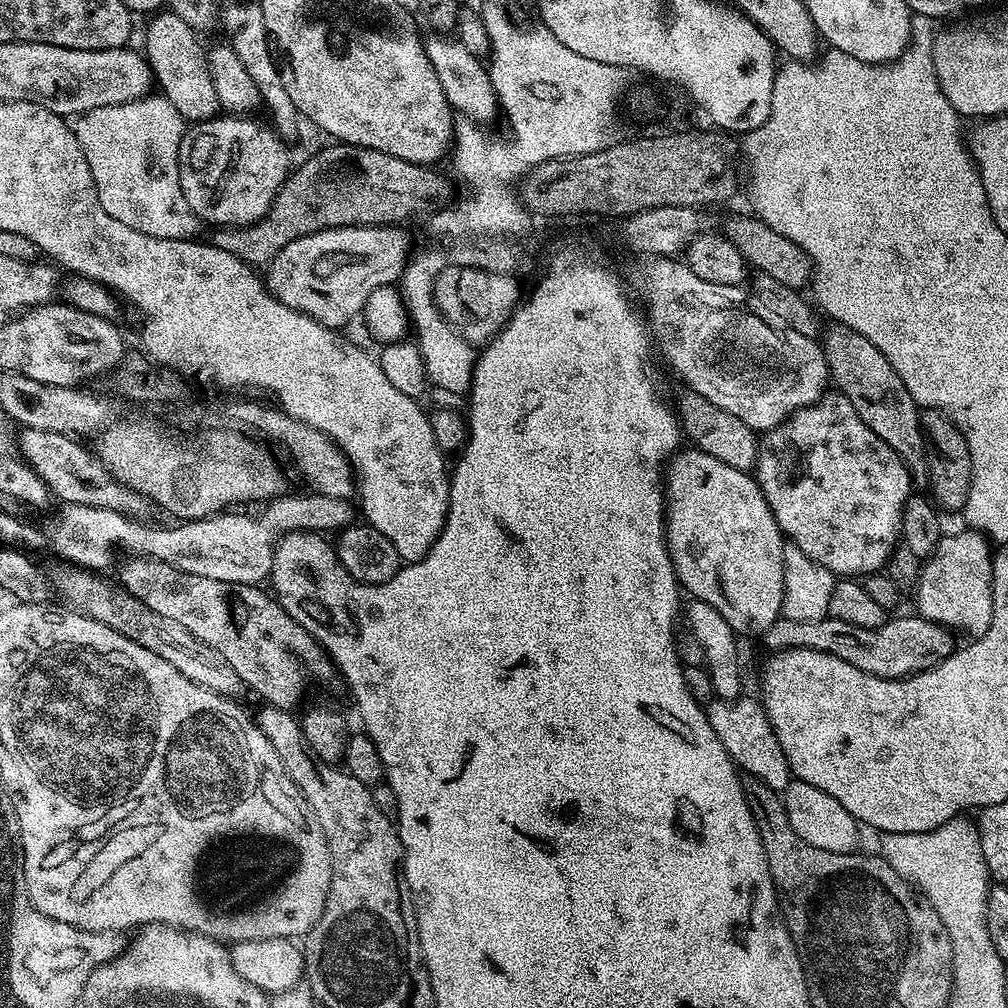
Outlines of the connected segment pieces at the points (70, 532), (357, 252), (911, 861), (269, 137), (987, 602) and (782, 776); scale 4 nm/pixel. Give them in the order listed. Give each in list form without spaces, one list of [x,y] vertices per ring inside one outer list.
[[[285,494],[277,496],[263,505],[261,516],[247,516],[244,510],[225,510],[214,516],[207,516],[205,520],[185,520],[177,523],[177,528],[143,528],[145,525],[129,516],[123,516],[112,510],[102,510],[88,506],[64,504],[60,517],[52,526],[52,548],[60,555],[61,561],[70,564],[80,564],[83,556],[87,561],[89,572],[97,574],[107,573],[112,564],[112,548],[129,548],[132,554],[139,554],[144,558],[160,560],[163,564],[174,566],[186,574],[201,576],[217,580],[223,584],[249,584],[260,586],[269,579],[272,567],[272,552],[276,549],[276,541],[288,532],[315,532],[317,534],[335,533],[353,523],[351,503],[338,498],[326,498],[315,494],[291,496]]]
[[[365,226],[362,228],[327,228],[302,238],[294,238],[267,265],[266,283],[269,292],[286,306],[309,316],[322,326],[333,330],[344,330],[352,319],[364,311],[370,294],[380,287],[392,286],[404,275],[404,267],[410,259],[408,236],[400,226]]]
[[[968,818],[948,820],[934,830],[918,834],[889,832],[881,839],[884,841],[879,849],[883,860],[931,902],[938,918],[942,918],[942,926],[946,926],[952,960],[960,960],[960,964],[968,964],[968,960],[996,960],[999,956],[986,930],[990,873],[980,845],[980,830],[973,821],[971,824],[964,819]]]
[[[220,114],[215,120],[193,123],[180,142],[180,189],[190,210],[201,221],[216,224],[212,226],[243,226],[261,220],[290,175],[287,150],[267,123],[256,125],[240,114]]]
[[[963,531],[956,532],[953,536],[941,535],[936,549],[932,551],[931,556],[923,561],[920,575],[914,585],[917,608],[915,611],[923,620],[940,624],[949,630],[961,628],[964,632],[972,632],[973,637],[978,637],[988,629],[992,621],[992,557],[994,548],[988,537],[981,532]]]
[[[747,698],[735,702],[713,699],[711,703],[706,708],[708,721],[732,763],[741,773],[749,772],[753,781],[765,784],[777,794],[783,793],[790,781],[790,769],[786,754],[782,754],[782,746],[770,726],[767,714],[764,713],[763,703],[759,699]]]

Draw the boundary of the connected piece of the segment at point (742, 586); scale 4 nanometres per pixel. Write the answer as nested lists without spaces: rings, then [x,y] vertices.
[[[681,451],[673,456],[666,468],[666,539],[668,541],[668,553],[672,555],[672,564],[676,568],[676,579],[680,581],[683,591],[687,595],[689,592],[689,597],[714,606],[714,610],[718,610],[718,614],[722,614],[722,618],[726,618],[726,622],[730,622],[733,632],[741,637],[763,637],[764,631],[774,621],[781,619],[782,616],[784,607],[784,545],[786,537],[781,532],[759,484],[749,473],[734,470],[734,466],[726,466],[726,462],[718,462],[718,458],[714,458],[705,452],[691,451]]]

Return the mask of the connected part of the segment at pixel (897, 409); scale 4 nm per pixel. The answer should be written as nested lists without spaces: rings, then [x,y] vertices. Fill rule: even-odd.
[[[833,323],[832,329],[822,336],[824,357],[828,363],[830,380],[843,396],[858,410],[858,418],[882,438],[900,456],[913,477],[924,478],[928,475],[924,457],[924,434],[920,426],[921,409],[915,398],[906,390],[902,378],[886,362],[882,350],[874,346],[868,338],[862,338],[856,330],[850,330],[845,324]]]

